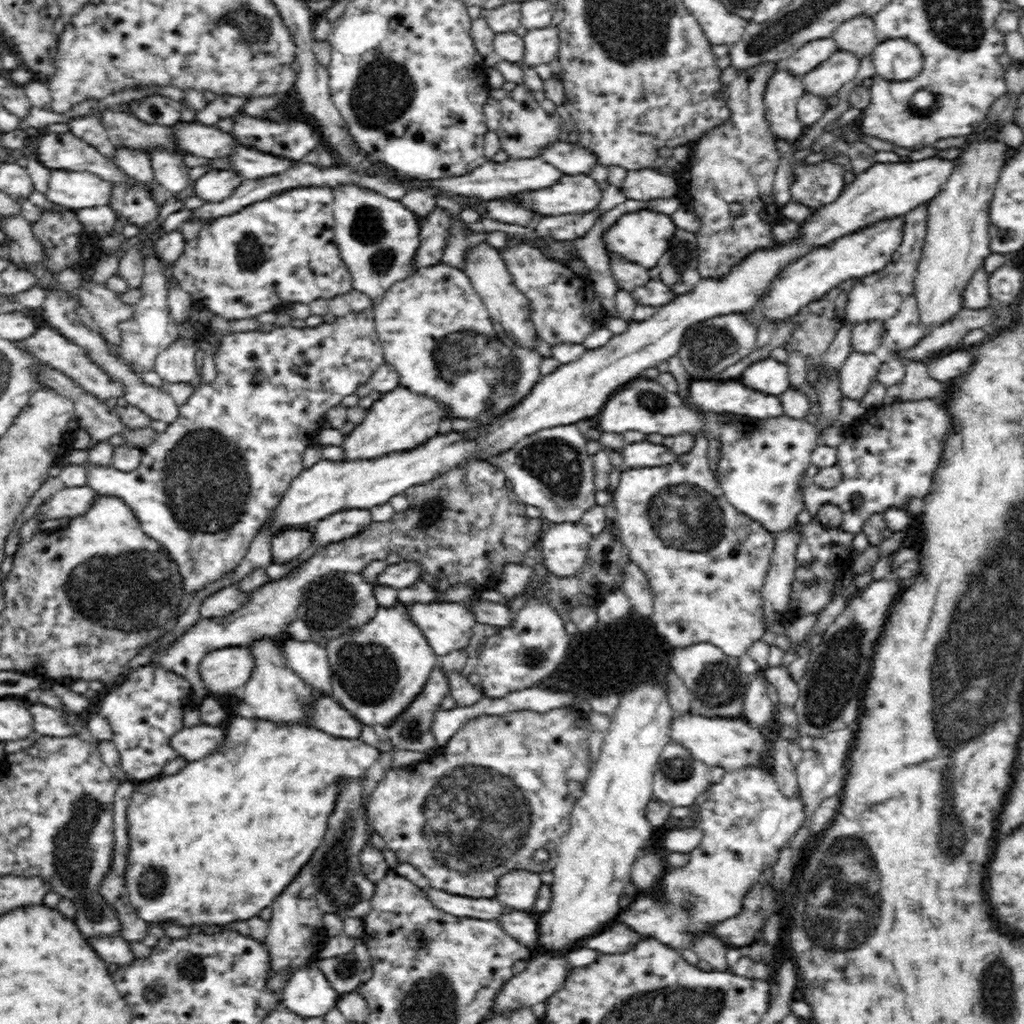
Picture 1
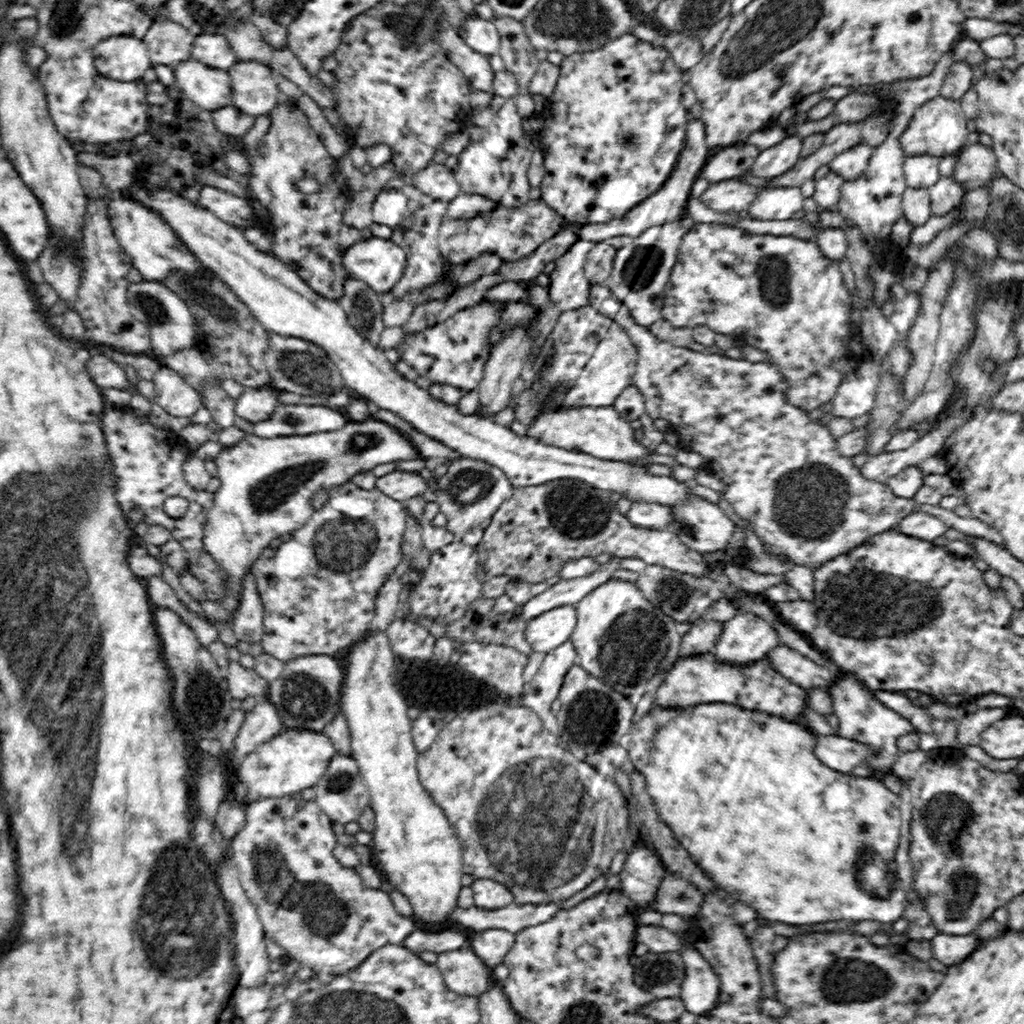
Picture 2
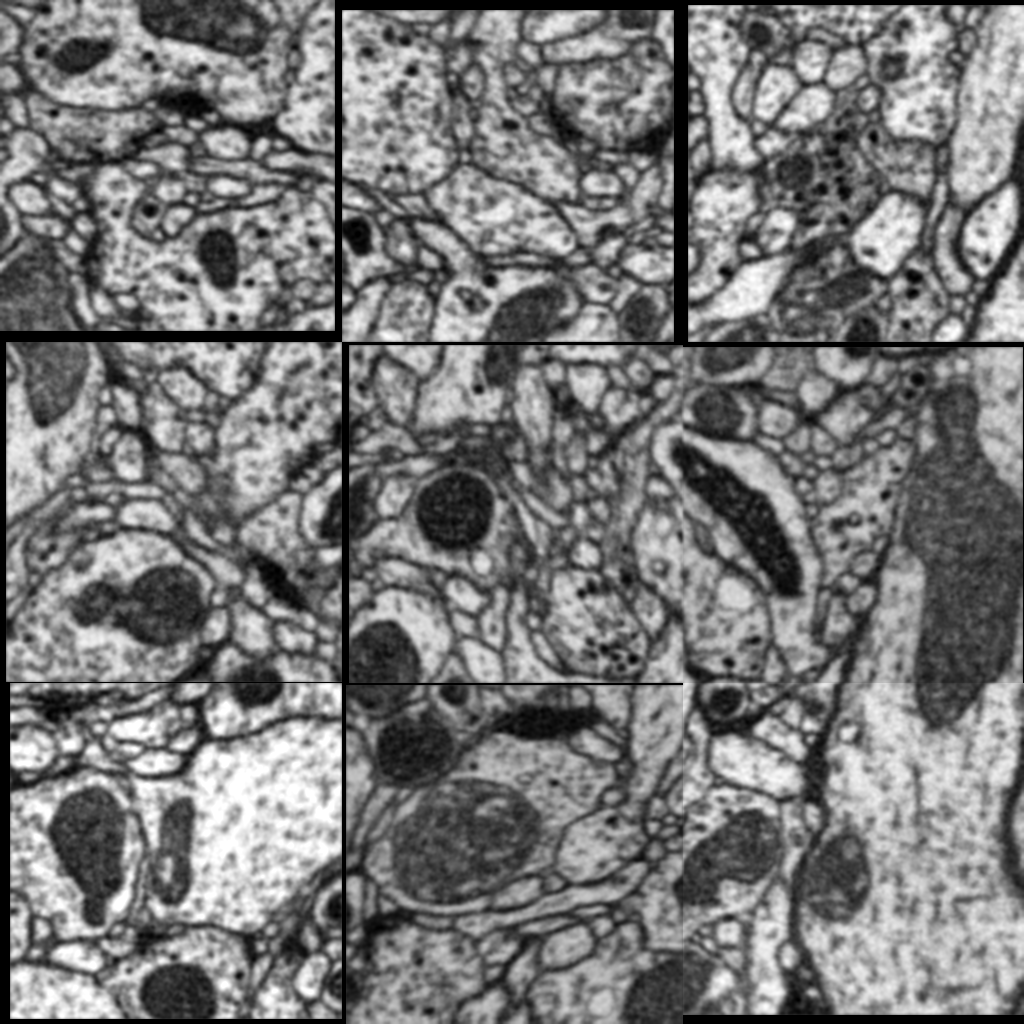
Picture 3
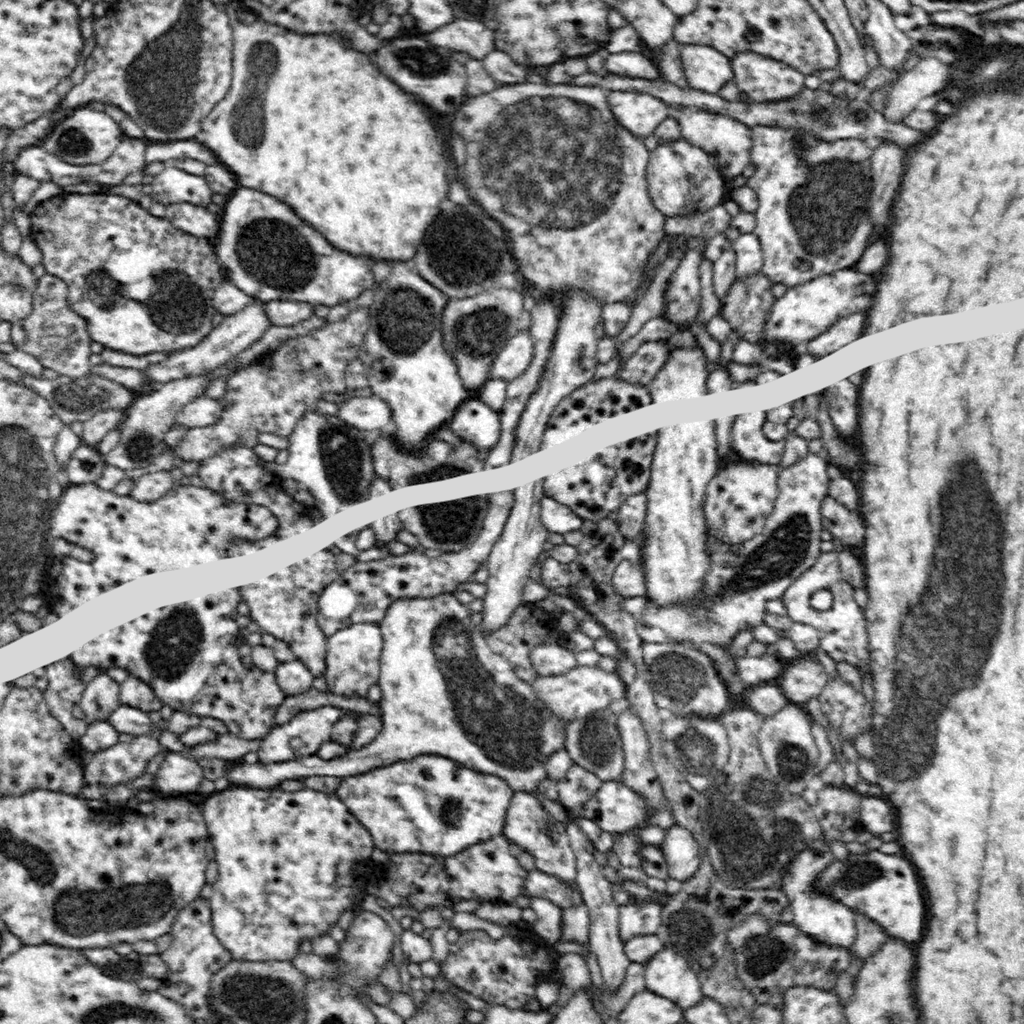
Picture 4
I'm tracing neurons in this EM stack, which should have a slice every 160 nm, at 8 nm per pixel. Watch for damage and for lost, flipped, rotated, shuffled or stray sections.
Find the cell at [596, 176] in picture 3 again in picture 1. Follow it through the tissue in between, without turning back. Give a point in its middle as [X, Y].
[570, 159]

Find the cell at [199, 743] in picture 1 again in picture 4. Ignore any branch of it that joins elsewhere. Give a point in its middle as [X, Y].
[154, 150]

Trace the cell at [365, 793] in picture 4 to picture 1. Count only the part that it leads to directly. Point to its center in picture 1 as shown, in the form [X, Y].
[575, 195]

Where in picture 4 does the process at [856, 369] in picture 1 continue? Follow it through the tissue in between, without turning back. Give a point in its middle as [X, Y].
[799, 678]

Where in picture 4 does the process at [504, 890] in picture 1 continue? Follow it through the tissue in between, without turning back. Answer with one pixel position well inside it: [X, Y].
[640, 112]

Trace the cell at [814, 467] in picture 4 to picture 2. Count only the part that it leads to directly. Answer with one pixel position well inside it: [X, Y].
[266, 484]

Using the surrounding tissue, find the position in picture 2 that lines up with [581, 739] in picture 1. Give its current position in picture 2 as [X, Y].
[436, 743]

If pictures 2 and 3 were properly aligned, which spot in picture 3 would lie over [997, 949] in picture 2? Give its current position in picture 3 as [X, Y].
[59, 950]

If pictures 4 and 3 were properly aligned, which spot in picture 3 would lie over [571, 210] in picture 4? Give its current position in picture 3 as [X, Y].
[495, 810]

